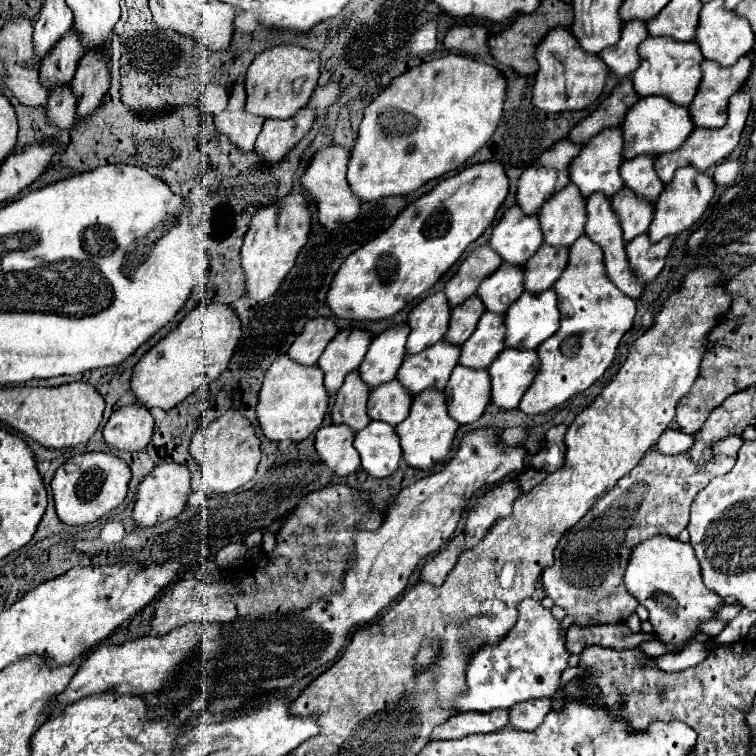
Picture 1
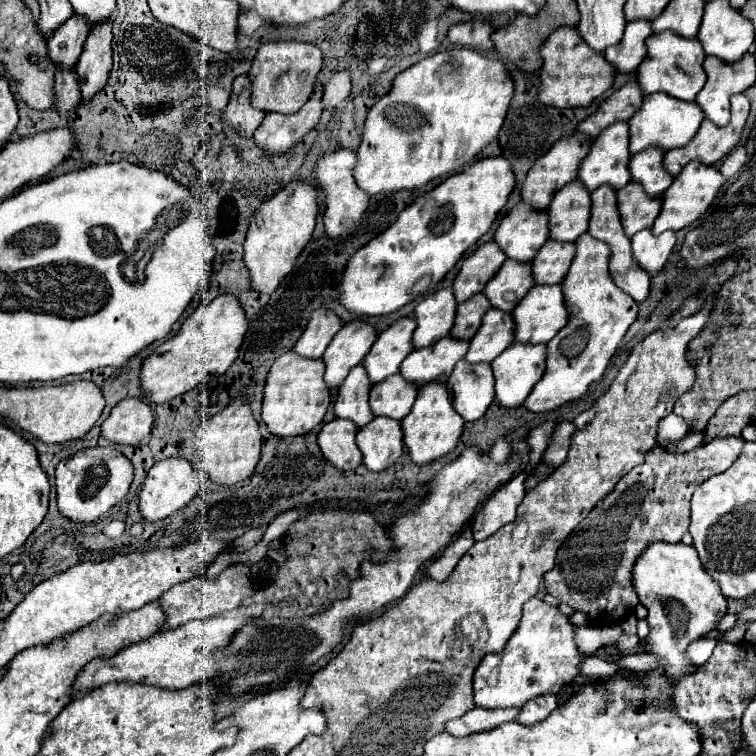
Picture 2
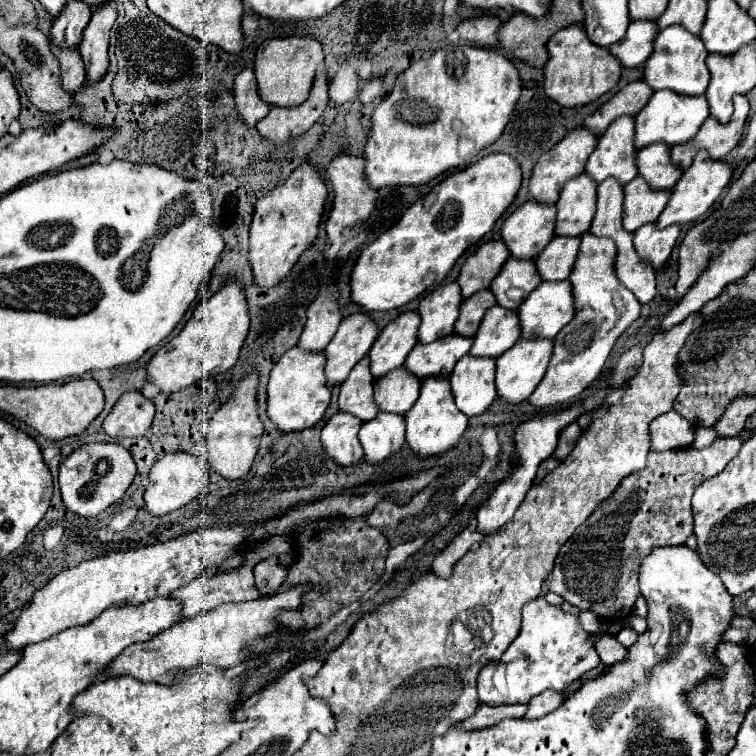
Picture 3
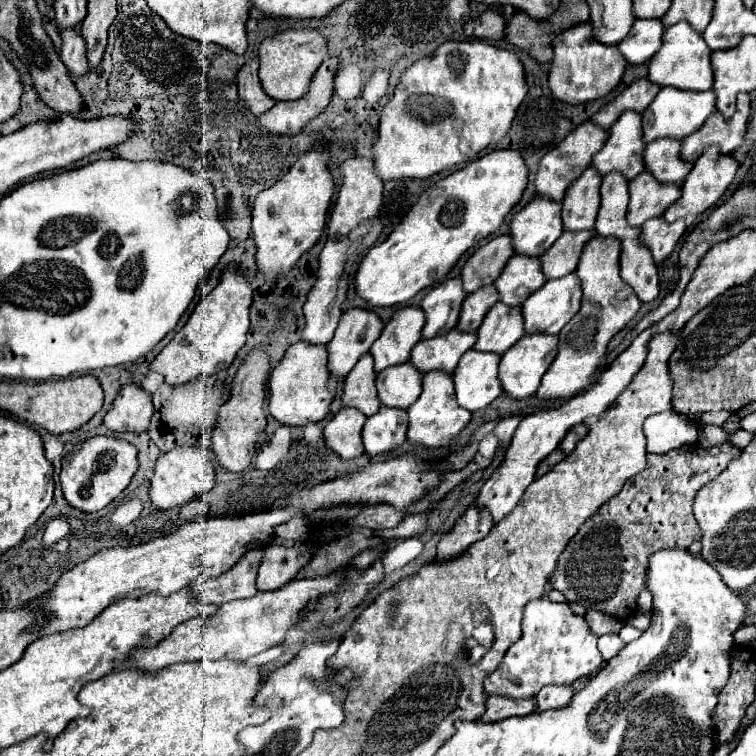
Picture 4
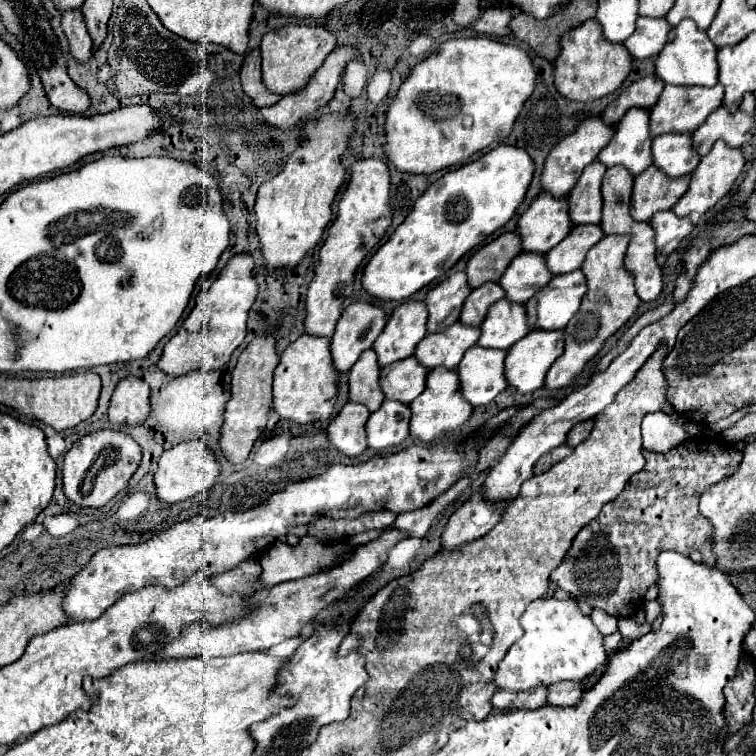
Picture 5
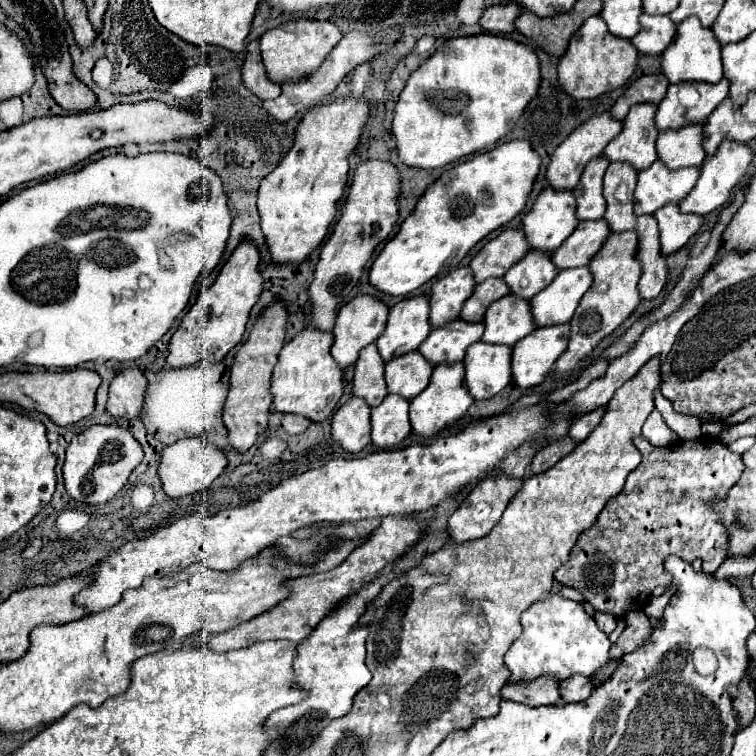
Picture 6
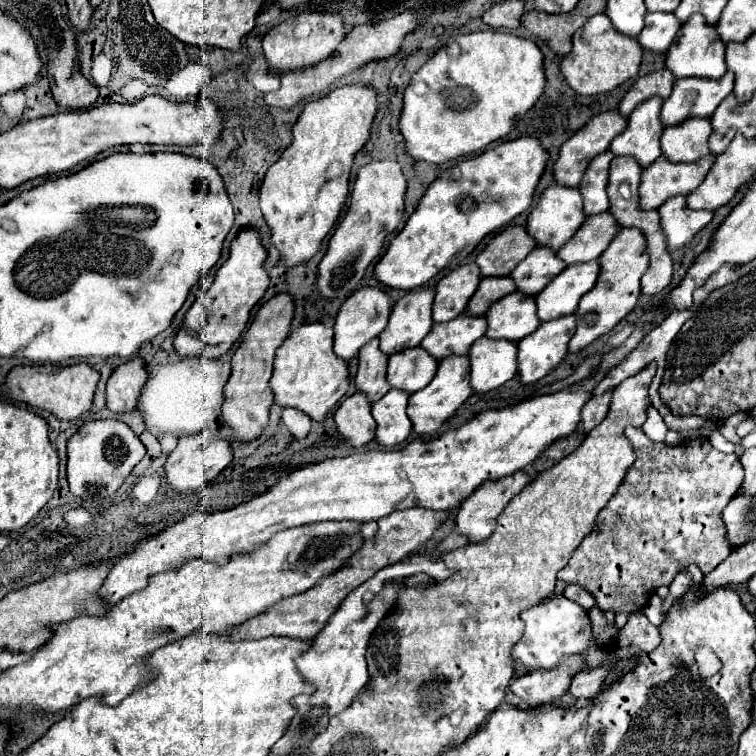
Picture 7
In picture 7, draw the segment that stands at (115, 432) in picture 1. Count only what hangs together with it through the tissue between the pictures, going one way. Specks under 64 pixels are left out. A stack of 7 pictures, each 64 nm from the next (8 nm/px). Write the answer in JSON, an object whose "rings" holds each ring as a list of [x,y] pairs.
{"rings":[[[134,358],[114,370],[108,380],[108,408],[114,414],[132,412],[138,408],[138,398],[148,380],[148,372],[140,358]]]}

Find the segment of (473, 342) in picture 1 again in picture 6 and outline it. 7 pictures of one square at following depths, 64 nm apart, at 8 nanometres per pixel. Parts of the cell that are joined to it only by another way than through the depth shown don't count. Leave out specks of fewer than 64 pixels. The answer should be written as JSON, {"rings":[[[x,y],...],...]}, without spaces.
{"rings":[[[512,294],[496,300],[488,308],[484,316],[484,326],[486,330],[482,342],[504,346],[514,346],[536,328],[530,314],[530,304]]]}

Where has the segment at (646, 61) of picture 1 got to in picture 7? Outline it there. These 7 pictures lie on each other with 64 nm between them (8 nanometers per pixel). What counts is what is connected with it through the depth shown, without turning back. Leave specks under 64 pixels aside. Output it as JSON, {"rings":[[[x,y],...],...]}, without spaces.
{"rings":[[[692,14],[688,22],[682,24],[676,40],[672,42],[670,50],[666,52],[666,68],[674,74],[674,78],[710,78],[720,80],[726,74],[724,62],[724,42],[720,40],[714,26],[706,24],[704,16]]]}

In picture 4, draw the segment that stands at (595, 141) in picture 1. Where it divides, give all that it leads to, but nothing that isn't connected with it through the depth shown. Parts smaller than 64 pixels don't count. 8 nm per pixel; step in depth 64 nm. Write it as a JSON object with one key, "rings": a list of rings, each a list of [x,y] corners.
{"rings":[[[624,112],[624,116],[620,116],[620,120],[616,120],[616,124],[608,130],[602,150],[592,156],[592,166],[600,172],[600,176],[618,170],[626,180],[632,180],[644,170],[644,148],[640,114]]]}

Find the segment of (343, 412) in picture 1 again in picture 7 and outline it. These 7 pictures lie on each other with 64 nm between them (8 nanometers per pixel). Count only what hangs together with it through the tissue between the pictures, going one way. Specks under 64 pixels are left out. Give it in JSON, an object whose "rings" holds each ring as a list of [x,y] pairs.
{"rings":[[[378,338],[370,340],[366,346],[360,348],[358,374],[354,380],[358,392],[366,394],[370,404],[376,404],[390,390],[390,384],[386,382],[386,366],[388,358],[380,352]]]}

